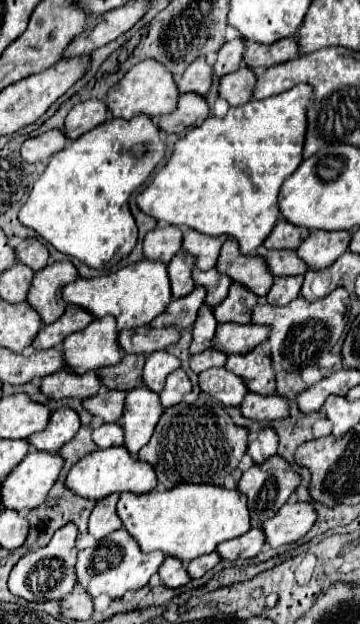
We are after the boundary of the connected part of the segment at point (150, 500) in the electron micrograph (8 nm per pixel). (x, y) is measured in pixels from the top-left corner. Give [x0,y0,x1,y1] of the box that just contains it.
[116,484,250,564]

